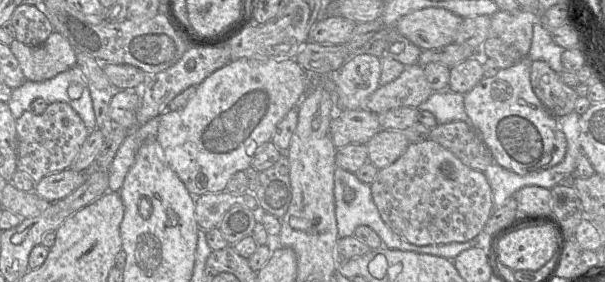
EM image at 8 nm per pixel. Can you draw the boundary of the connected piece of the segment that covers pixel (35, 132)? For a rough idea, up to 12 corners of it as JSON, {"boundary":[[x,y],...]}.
{"boundary":[[66,102],[16,119],[17,170],[69,169],[90,134]]}

